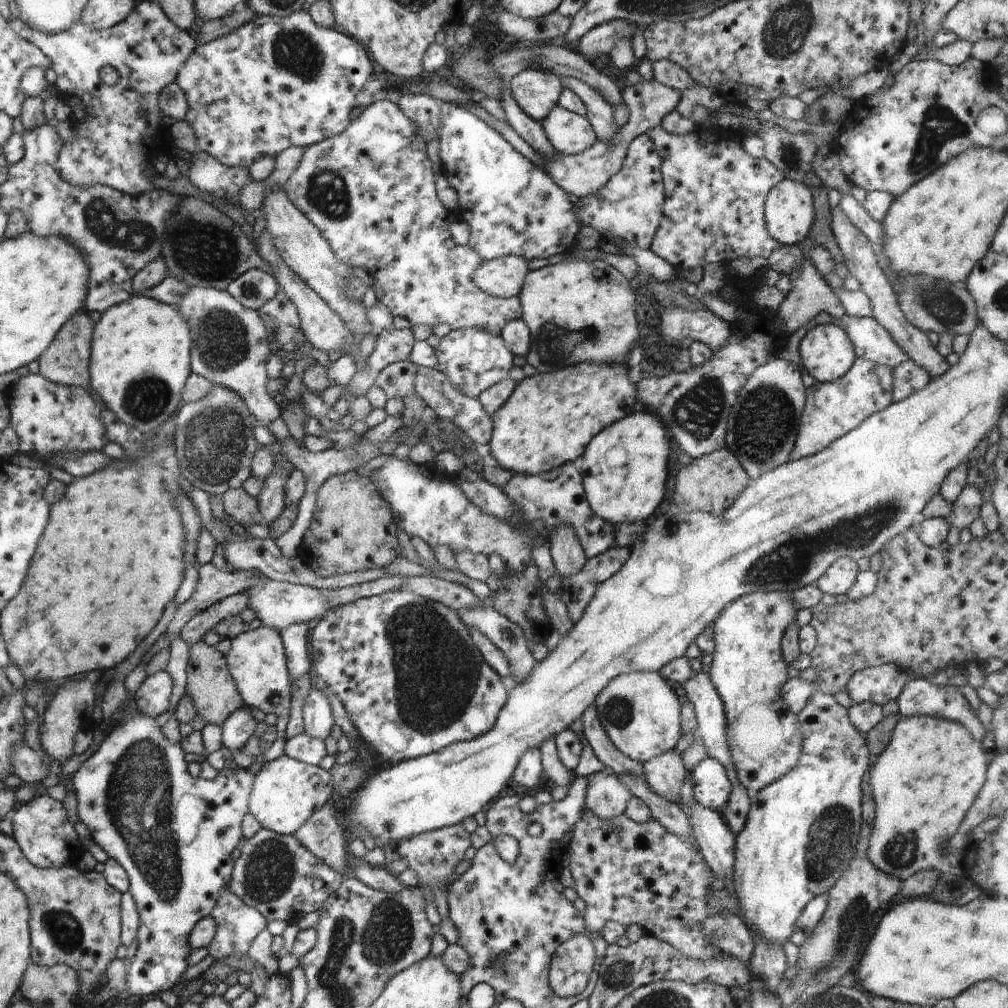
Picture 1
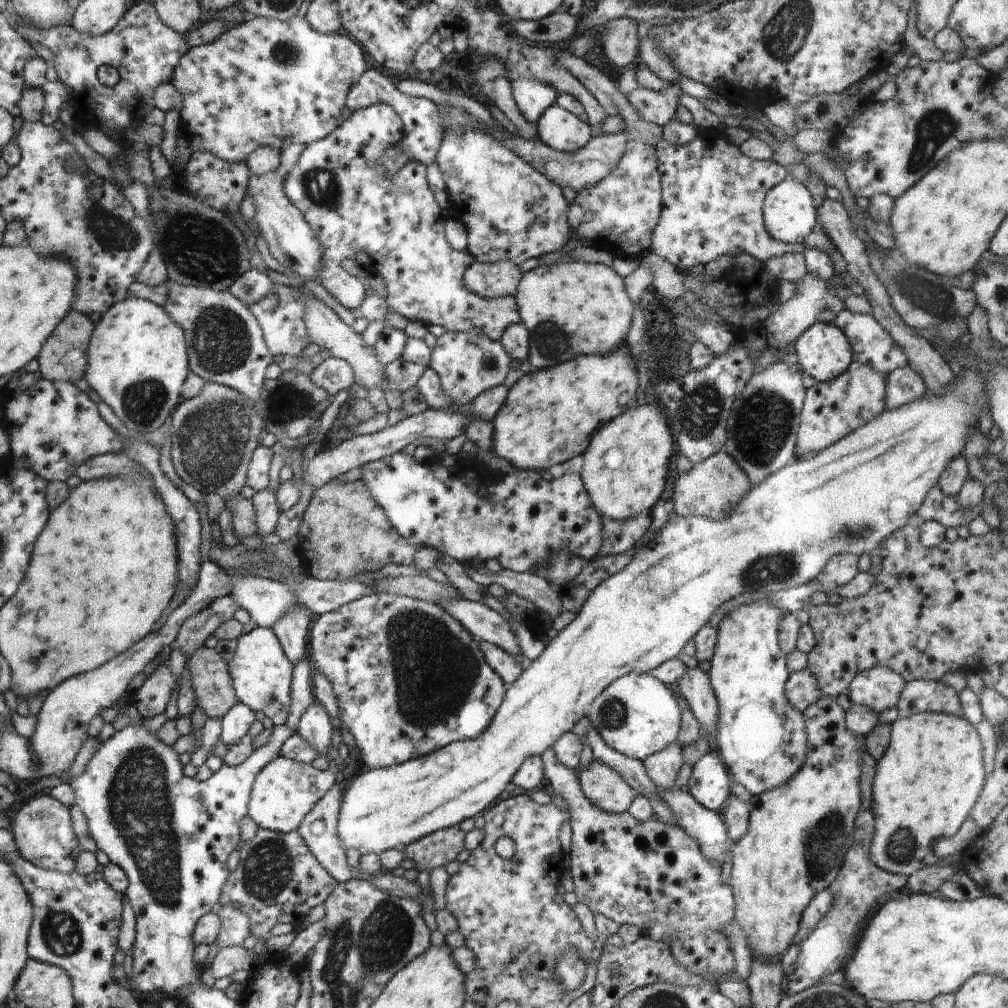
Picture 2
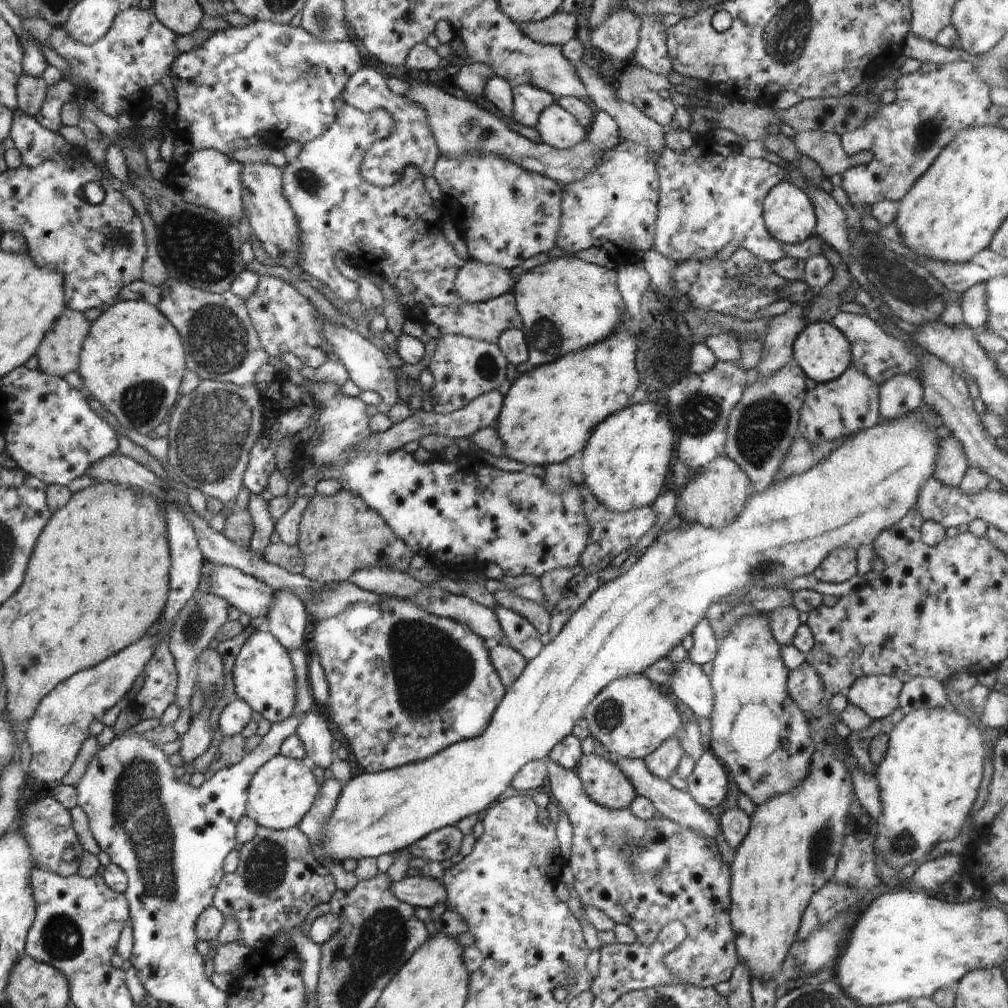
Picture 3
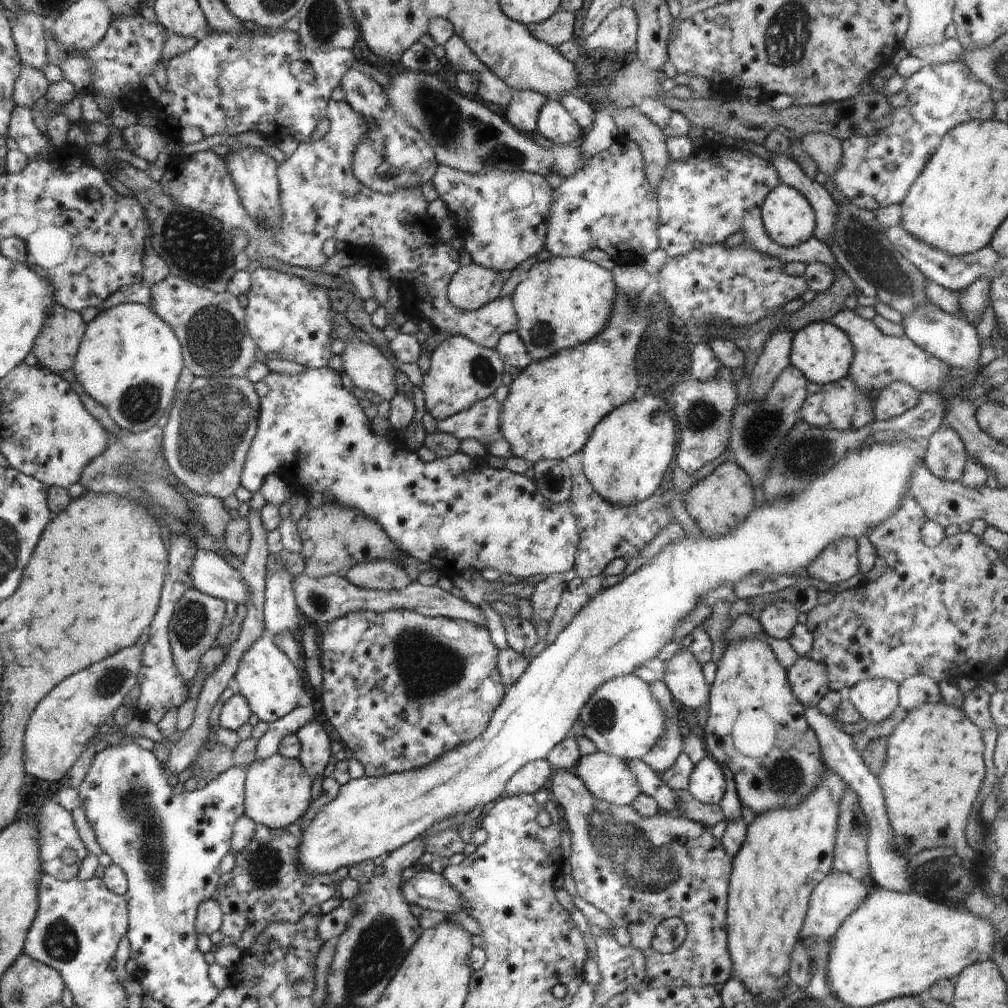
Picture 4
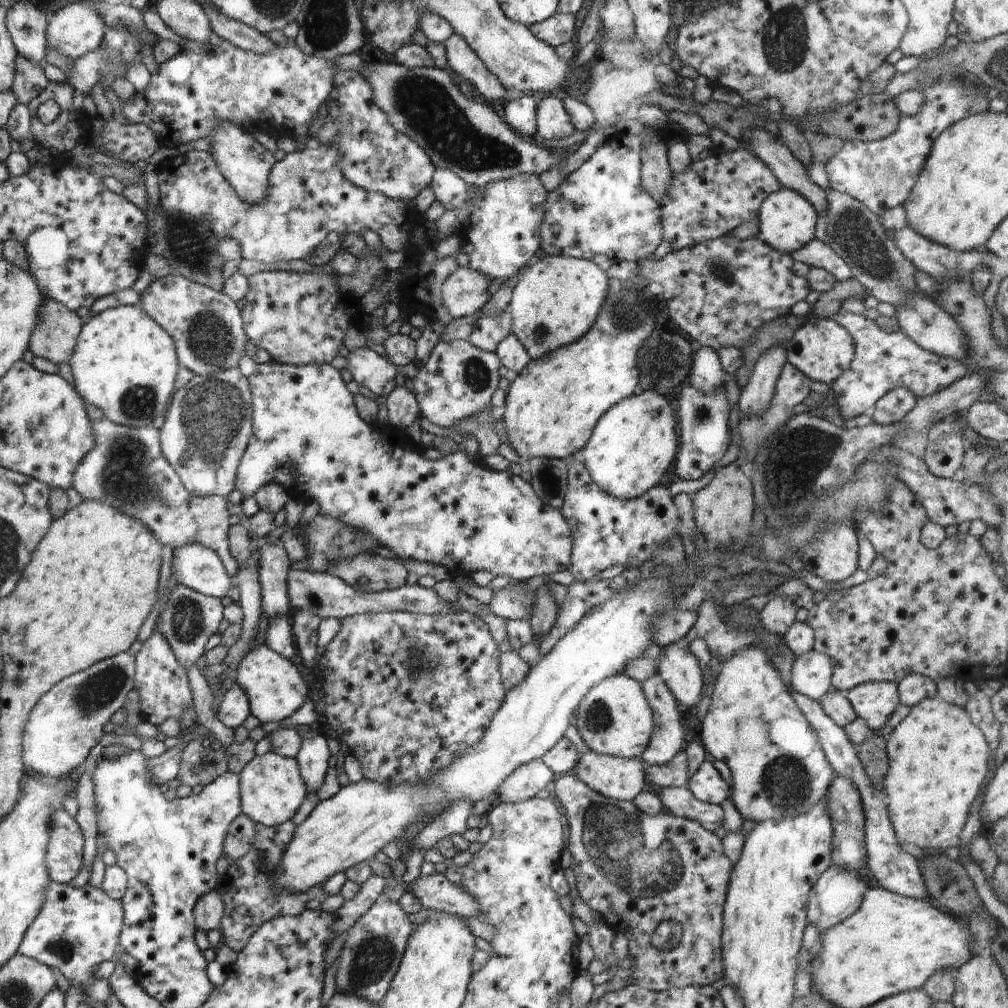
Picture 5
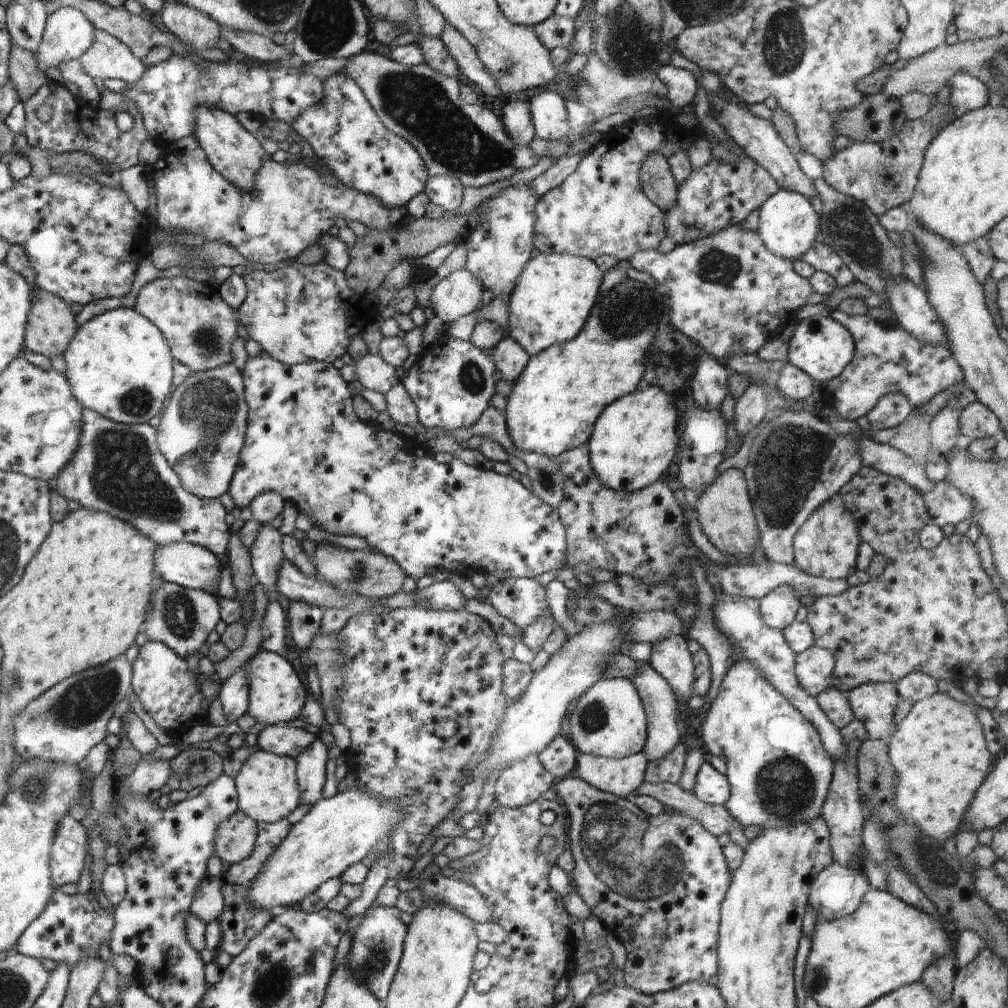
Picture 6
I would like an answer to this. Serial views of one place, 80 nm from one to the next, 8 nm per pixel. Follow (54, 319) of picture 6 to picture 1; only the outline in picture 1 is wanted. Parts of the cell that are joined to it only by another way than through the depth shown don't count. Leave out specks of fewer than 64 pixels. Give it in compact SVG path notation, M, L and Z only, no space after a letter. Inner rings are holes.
M81 310L74 315L57 333L52 346L41 356L40 372L46 380L53 384L84 387L90 383L90 365L92 364L92 343L93 333L96 331L96 325L91 320L85 310Z

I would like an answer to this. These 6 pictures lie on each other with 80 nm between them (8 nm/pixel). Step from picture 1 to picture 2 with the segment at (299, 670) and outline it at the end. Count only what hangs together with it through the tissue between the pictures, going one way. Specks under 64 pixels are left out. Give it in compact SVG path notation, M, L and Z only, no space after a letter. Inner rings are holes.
M296 606L288 610L271 628L292 666L298 666L302 660L308 658L306 644L308 628L313 618L308 609Z

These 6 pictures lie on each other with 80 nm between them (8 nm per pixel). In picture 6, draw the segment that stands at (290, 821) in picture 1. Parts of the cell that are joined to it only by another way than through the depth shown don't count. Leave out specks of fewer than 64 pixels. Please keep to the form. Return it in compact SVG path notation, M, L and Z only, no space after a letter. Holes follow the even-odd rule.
M255 749L244 761L238 776L237 804L246 816L258 822L273 823L286 818L301 804L300 791L297 785L296 761L289 756L280 756Z

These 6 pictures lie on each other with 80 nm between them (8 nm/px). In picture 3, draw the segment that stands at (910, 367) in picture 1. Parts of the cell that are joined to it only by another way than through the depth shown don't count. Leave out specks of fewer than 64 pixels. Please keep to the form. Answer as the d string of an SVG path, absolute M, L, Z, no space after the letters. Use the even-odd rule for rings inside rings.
M905 371L880 386L880 417L894 420L923 406L924 390L919 379Z

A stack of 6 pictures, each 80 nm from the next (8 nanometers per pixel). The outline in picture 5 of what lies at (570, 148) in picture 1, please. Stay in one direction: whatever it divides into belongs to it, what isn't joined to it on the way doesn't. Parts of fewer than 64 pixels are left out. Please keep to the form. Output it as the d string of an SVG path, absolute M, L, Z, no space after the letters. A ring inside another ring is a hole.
M559 94L544 95L536 108L536 119L536 139L538 140L561 140L575 132Z

